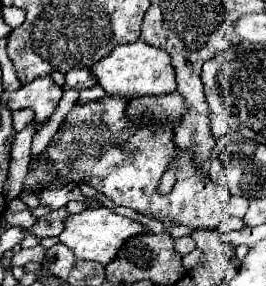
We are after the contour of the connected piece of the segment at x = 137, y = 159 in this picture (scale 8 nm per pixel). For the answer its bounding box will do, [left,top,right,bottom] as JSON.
[26,96,230,230]

